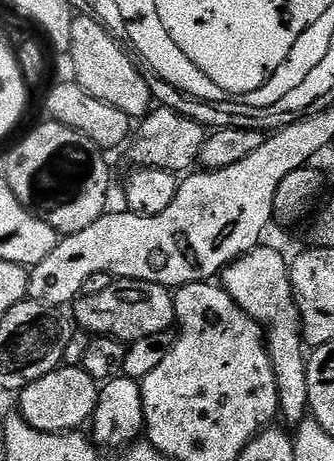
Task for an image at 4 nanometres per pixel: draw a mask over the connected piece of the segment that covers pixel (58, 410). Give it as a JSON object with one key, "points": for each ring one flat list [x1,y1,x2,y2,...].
{"points":[[60,366,58,370,33,380,24,390,18,391,17,413,33,428,50,434,70,434,86,427,97,408,100,383,89,376,82,366]]}

